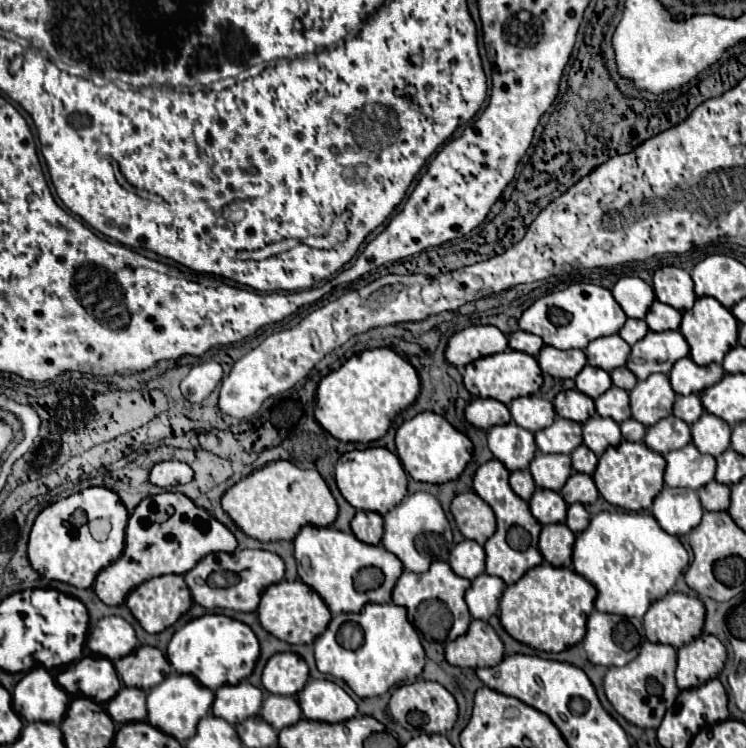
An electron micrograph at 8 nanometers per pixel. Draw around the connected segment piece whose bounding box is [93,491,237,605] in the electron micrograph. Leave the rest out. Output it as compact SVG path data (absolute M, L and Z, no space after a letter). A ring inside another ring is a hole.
M169 491L151 495L143 499L131 513L125 529L125 549L115 563L105 567L97 575L93 589L105 605L123 605L127 595L149 577L159 577L167 573L183 575L193 569L193 565L201 557L217 551L233 553L235 549L237 541L233 533L211 513L199 509L183 493Z

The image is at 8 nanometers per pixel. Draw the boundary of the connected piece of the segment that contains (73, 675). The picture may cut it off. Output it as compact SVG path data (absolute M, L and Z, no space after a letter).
M105 657L79 659L57 675L57 683L67 693L83 695L97 703L107 703L117 693L117 689L121 689L115 667Z

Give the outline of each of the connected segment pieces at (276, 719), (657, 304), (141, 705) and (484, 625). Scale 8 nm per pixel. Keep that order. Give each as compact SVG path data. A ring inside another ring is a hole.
M273 693L267 695L263 699L259 713L277 731L281 731L283 727L289 727L301 719L301 707L289 695L273 695Z
M653 301L647 317L647 325L651 331L669 331L669 329L679 329L681 323L681 313L673 309L671 305L665 305L661 301Z
M123 687L113 701L107 703L107 713L113 721L143 721L145 719L145 691L135 687Z
M471 621L469 631L445 645L445 659L457 667L493 667L503 659L503 643L487 621Z

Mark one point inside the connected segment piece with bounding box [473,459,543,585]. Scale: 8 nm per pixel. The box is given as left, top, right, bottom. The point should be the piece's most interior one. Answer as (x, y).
(512, 551)

